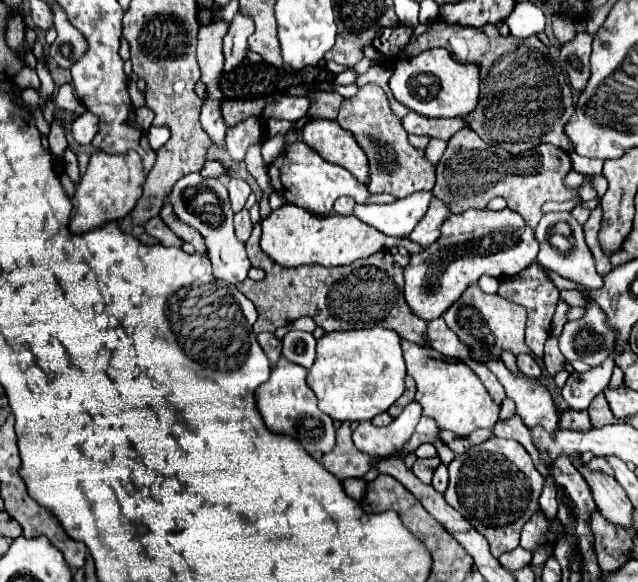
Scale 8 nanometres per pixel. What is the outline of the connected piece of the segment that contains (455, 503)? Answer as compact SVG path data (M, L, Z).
M490 437L466 453L456 455L448 465L448 473L450 485L444 493L446 501L488 539L490 553L500 557L502 553L516 549L524 521L540 509L538 497L542 493L542 477L536 473L526 449L516 441Z

